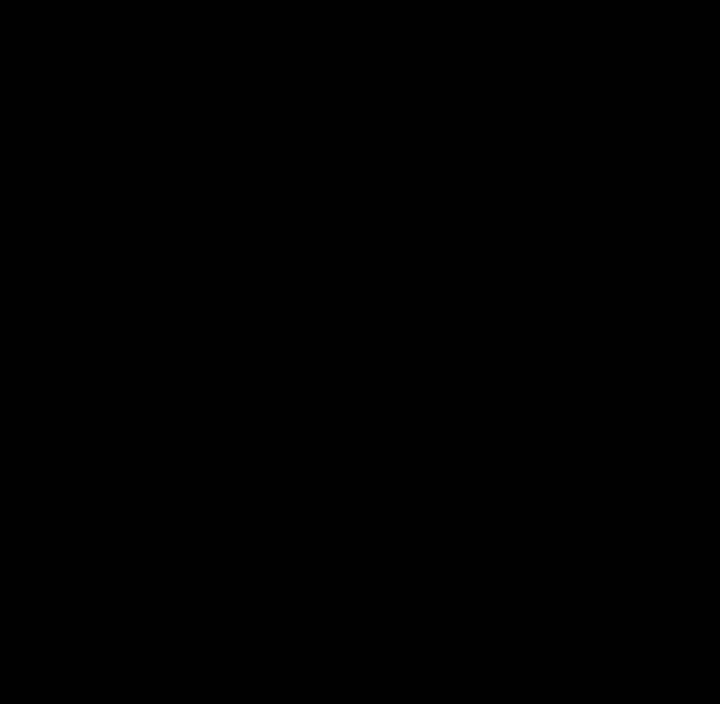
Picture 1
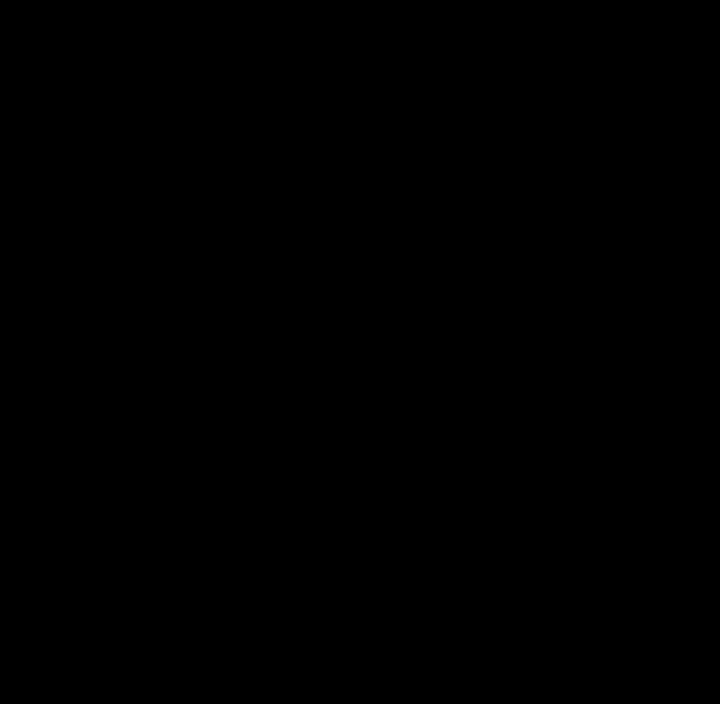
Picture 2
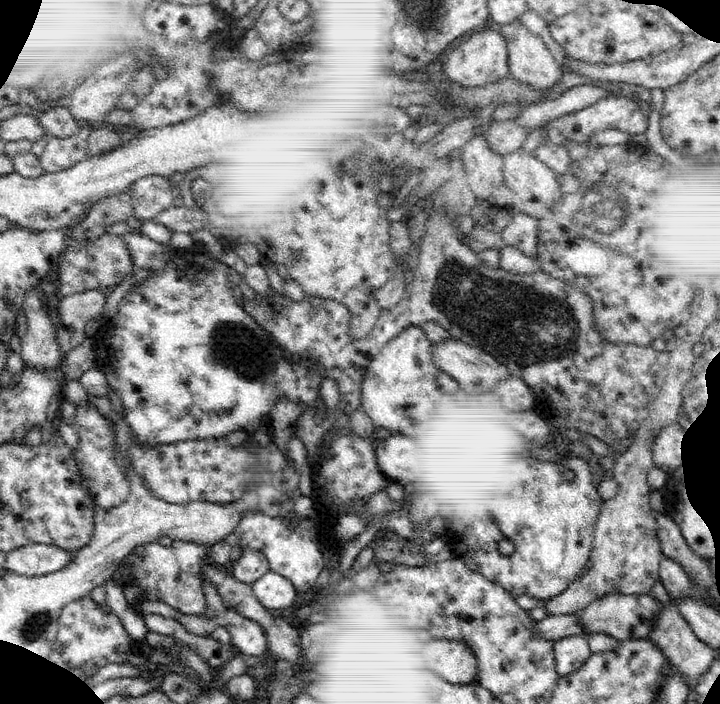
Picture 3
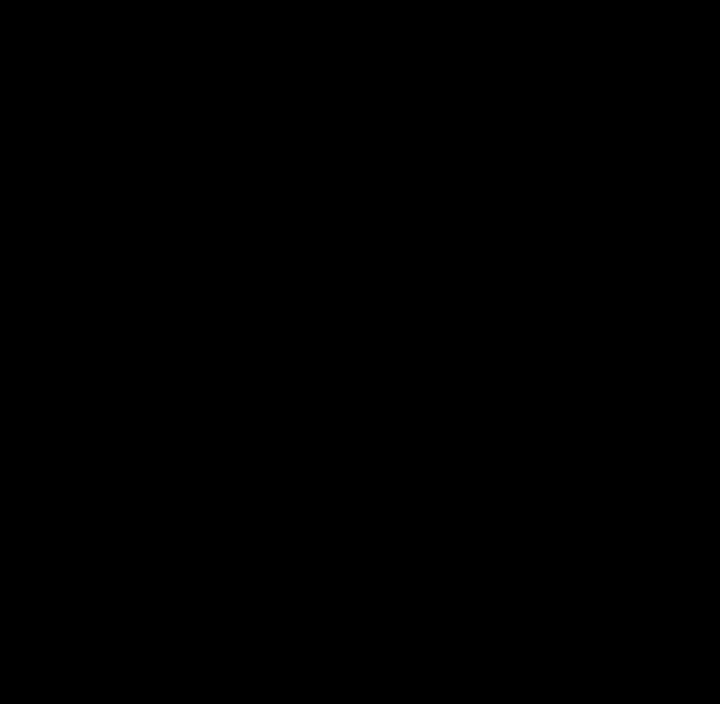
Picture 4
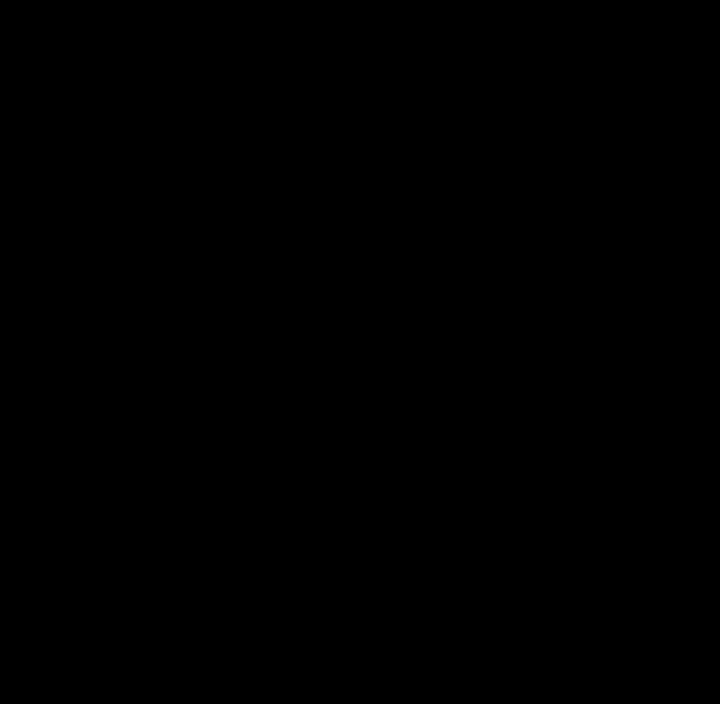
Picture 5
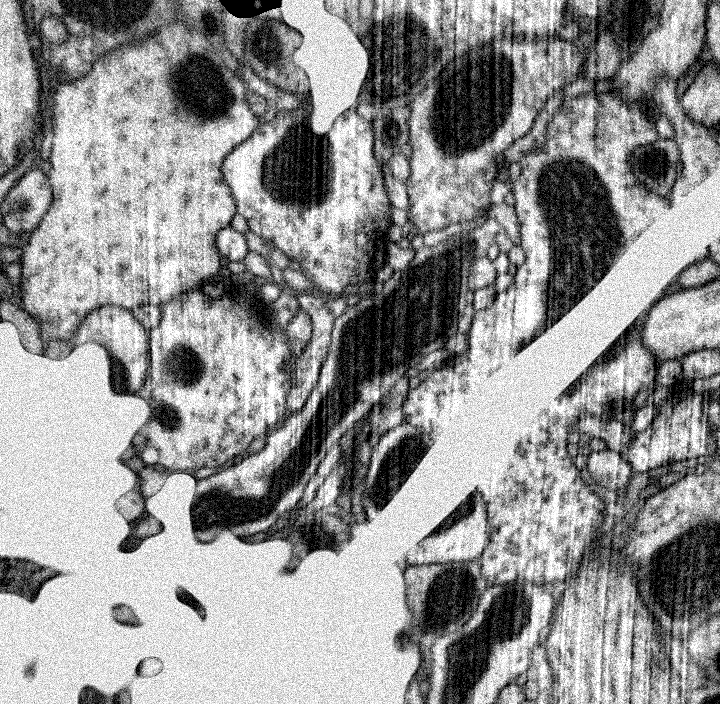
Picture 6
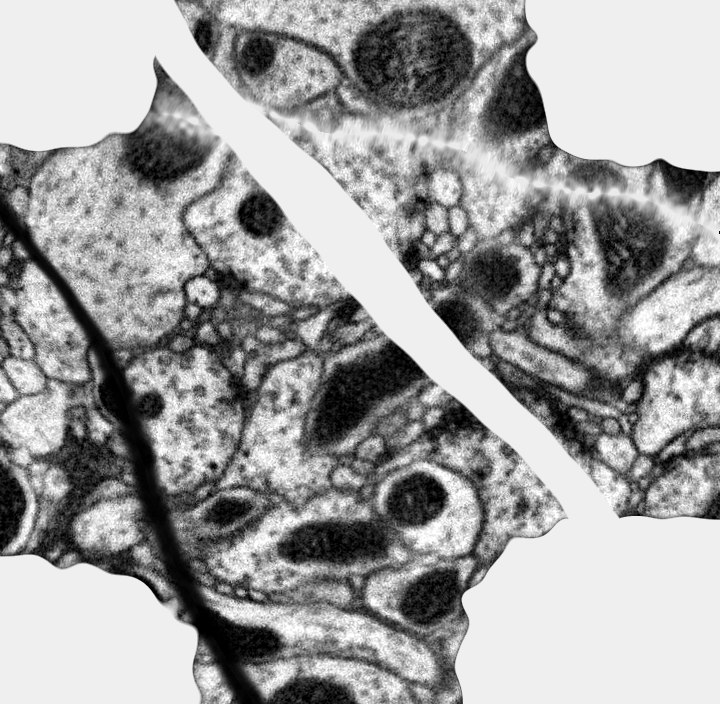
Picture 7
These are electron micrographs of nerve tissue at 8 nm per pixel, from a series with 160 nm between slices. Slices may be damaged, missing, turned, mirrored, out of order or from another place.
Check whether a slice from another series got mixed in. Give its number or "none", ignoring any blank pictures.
3

